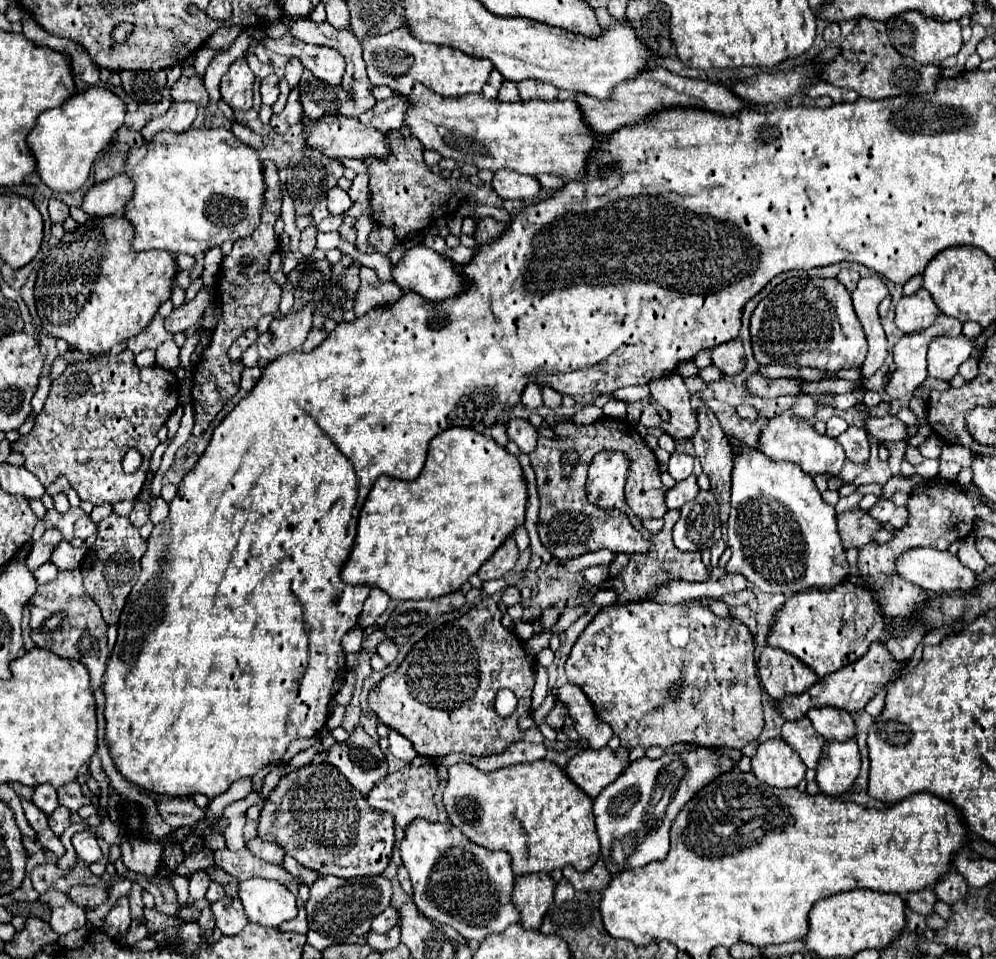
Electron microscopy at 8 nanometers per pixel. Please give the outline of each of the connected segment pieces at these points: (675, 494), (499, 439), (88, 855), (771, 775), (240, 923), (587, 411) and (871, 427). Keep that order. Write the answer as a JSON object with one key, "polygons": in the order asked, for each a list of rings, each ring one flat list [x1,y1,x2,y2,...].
{"polygons":[[[696,475,686,477,684,481,678,481,666,495,666,505,668,509,680,509,686,501,694,501,696,495,700,493,700,487,696,483]],[[496,421,496,423,492,425,490,435,496,439,496,443,498,443,498,445,506,445,506,441,508,441,508,435,506,435,506,425,504,425,502,421]],[[88,829,76,833,76,835,72,837,72,845,74,845,78,857,80,857,86,865,96,863,96,861,102,859,102,849,100,849,100,845,98,845,98,839,96,839,96,835,90,833]],[[778,737,760,743,752,759,752,773,770,787,798,787,804,779,806,765,800,761,800,755]],[[226,895,226,897,218,899,216,903,212,903,210,909,214,913,216,927,226,937,238,935,246,927,246,923,248,923,248,917,244,915,244,907,242,907,238,895]],[[585,406,573,416,573,421,578,425,587,425,594,423,602,418,604,418,602,408]],[[868,417,866,425,864,425,874,437,878,437,880,443,898,443,904,441,908,443,910,433,908,433,908,425,902,423,898,417]]]}

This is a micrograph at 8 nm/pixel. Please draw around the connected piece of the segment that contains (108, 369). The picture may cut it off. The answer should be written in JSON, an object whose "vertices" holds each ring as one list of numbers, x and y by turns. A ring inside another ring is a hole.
{"vertices":[[130,349,118,351,116,355,104,355,90,361,68,365,66,371,52,383,46,403,36,417,32,431,12,447,26,457,26,469,32,471,44,487,48,487,58,475,66,475,72,489,78,493,82,501,90,501,92,505,102,503,118,503,118,501,132,501,138,497,146,471,150,467,150,459,154,449,160,445,158,429,166,423,172,411,178,407,178,389,176,389,176,375,160,365,154,365,154,371,142,373,142,369,134,363,134,353],[130,447,142,451,142,467,136,473,124,473,122,457]]}

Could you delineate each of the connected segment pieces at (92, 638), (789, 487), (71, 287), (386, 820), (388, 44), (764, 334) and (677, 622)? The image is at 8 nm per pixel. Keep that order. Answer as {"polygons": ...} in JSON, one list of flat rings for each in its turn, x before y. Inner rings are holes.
{"polygons":[[[80,569,60,571,54,581,48,585,38,585,34,597,28,601,30,607,30,627,32,639,38,647,46,647,60,657,76,659,86,665,90,671,90,687,96,691,104,681,104,671,110,659,110,651,106,645,106,621,102,619,100,607,92,601,92,597,84,591]],[[744,447,744,451,740,453,734,453,732,455,732,509,730,509,730,517,728,517,728,547,732,549,732,557,730,561,726,563,726,573,740,573,744,575,754,587,758,587,760,591,766,591,766,593,788,593,788,591,794,591,794,589,822,589,822,587,834,587,838,583,844,581,844,577,848,575,848,563,846,563,846,551,842,547,842,541,840,541,840,535,838,535,838,529,836,529,836,511,832,505,824,503,822,501,822,495,820,491,816,489,812,477,808,473,804,473,800,469,800,465,792,463,792,461,774,461,770,457,766,457,764,453,752,449,752,447]],[[90,217,50,249,36,279,36,309,48,335,64,339,82,353,106,353,148,327,158,307,170,299,178,265,164,250,137,252,132,249,134,227,126,217]],[[310,763,304,765,284,777,286,793,282,795,272,825,272,841,276,841,286,855,294,857,302,865,318,871,320,875,336,875,336,877,362,877,362,875,380,875,390,863,394,849,394,817,388,811,372,809,364,795,356,793,348,779,332,769,330,763]],[[404,25,386,35,370,37,364,43,364,63,368,69,368,77,374,81,374,85,386,85,402,95,412,93,416,83,422,83,432,93,438,93,442,97,482,93,482,87,492,71,492,63,488,59,474,59,452,47,436,47,424,43,416,39,412,31]],[[790,277,776,285,754,309,750,317,752,351,758,363,780,363,816,367,836,373,840,369,862,367,868,341,852,309,852,297,836,279]],[[632,601,624,605,608,605,596,617,588,623,588,627,580,633,578,641,572,647,572,653,566,661,566,677,570,683,578,685,592,705,596,707,600,719,604,719,616,735,622,739,622,747,672,747,678,743,694,743,700,747,732,747,732,749,742,749,750,741,756,741,762,727,762,689,758,683,758,675,755,668,755,651,756,643,750,629,734,617,718,617,714,615,706,605,700,601,690,601,690,603,680,603,680,605,662,605,656,601]]]}

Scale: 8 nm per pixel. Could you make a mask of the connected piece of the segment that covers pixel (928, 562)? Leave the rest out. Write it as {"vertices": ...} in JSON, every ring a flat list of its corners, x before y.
{"vertices":[[918,547,918,549,910,549,910,551,902,553,894,561,894,569,902,579,916,583,922,589,934,591,934,593,944,593,944,591,954,591,954,589,970,591,976,587,976,573,974,571,964,567,956,555,952,555,948,551,934,549,934,547]]}

